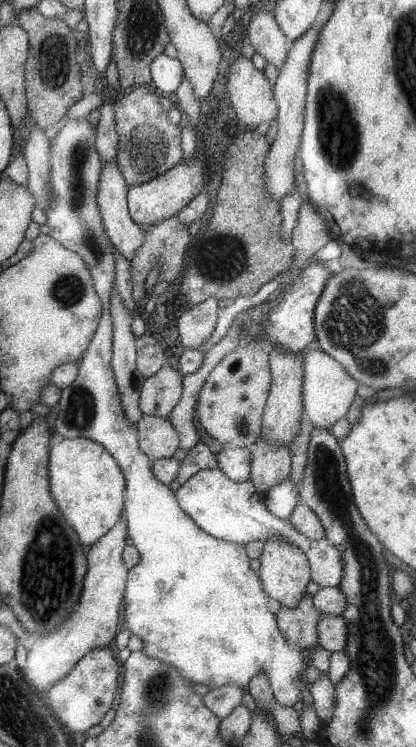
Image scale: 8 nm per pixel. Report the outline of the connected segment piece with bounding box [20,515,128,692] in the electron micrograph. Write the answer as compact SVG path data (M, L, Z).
M121 515L115 526L111 526L111 530L100 536L89 548L86 554L87 570L83 576L81 594L75 610L63 620L59 628L32 642L26 652L25 666L20 672L25 682L33 688L46 692L89 650L112 646L112 640L117 634L119 618L117 611L119 604L122 603L128 571L122 560L125 538L127 538L127 522Z

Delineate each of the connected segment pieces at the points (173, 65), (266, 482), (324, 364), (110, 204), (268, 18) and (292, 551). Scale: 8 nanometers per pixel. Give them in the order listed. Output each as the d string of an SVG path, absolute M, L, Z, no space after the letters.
M164 53L158 54L149 63L150 83L159 88L163 94L173 92L184 80L183 70L176 58L171 58Z
M259 440L251 452L249 482L257 492L263 494L271 486L279 484L290 474L290 452L288 447Z
M309 350L303 356L302 364L302 406L309 422L314 427L329 428L333 422L343 418L353 398L355 398L358 382L351 378L343 366L325 352Z
M115 159L111 160L111 162L101 162L101 172L99 172L99 180L97 180L97 208L99 208L99 214L101 214L103 228L114 250L117 250L117 254L121 254L123 258L130 261L133 254L135 254L135 250L143 242L144 232L129 216L126 205L127 189L126 182L121 172L119 172L119 168L117 168L117 164L115 164Z
M256 7L247 24L246 35L253 52L261 54L267 63L279 70L291 43L275 22L273 12Z
M268 538L263 542L263 550L261 550L261 556L258 560L260 562L258 577L263 592L269 598L273 598L275 602L279 602L280 606L295 608L305 593L305 586L312 580L310 566L303 552L285 540Z

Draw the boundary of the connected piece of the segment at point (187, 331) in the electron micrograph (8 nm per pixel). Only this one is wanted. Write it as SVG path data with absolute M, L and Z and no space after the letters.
M206 298L187 308L177 318L176 329L184 349L196 349L211 336L217 313L220 312L217 304L216 298Z

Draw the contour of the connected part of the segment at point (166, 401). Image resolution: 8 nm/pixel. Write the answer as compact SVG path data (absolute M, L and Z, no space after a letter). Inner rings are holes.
M163 366L155 374L144 378L138 396L142 415L167 419L181 396L182 376L177 370Z

